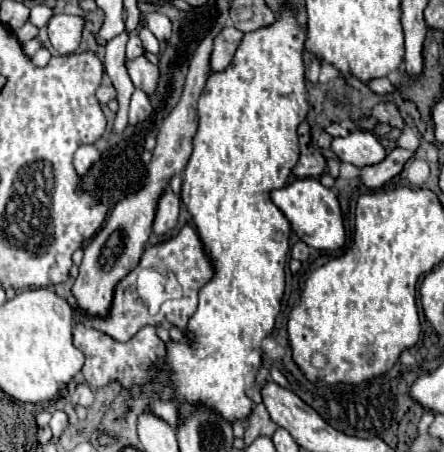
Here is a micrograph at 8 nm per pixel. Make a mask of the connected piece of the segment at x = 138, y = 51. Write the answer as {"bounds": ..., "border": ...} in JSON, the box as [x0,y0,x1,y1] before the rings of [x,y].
{"bounds":[127,27,145,61],"border":[[[139,27],[129,31],[129,41],[127,41],[127,61],[133,61],[133,57],[143,57],[145,49],[139,41]]]}

